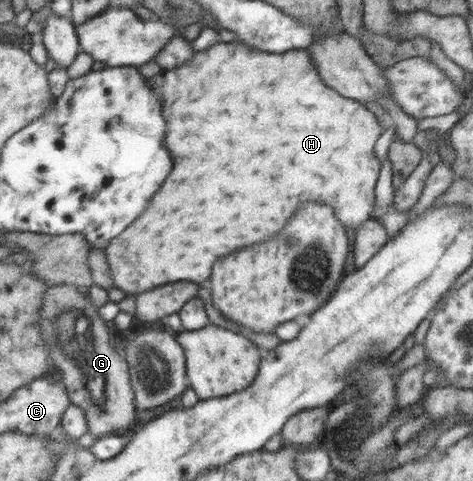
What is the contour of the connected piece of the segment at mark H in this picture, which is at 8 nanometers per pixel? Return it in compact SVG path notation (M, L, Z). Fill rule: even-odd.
M241 41L230 43L219 43L213 47L195 53L195 58L183 66L173 70L162 70L160 74L149 78L150 84L161 94L163 104L163 115L167 119L167 147L173 153L175 159L175 171L171 173L171 179L167 179L163 191L151 199L151 207L143 213L143 219L135 223L135 227L129 227L119 239L113 239L105 248L111 264L112 276L118 289L128 294L143 293L153 287L173 283L173 281L195 281L203 283L211 277L213 265L225 257L231 255L237 249L257 245L263 241L269 241L275 237L283 227L289 223L289 219L295 215L295 209L299 209L301 203L307 203L311 199L319 199L321 203L331 203L335 211L339 211L339 223L343 227L355 229L366 222L375 205L375 179L379 175L379 161L373 155L373 143L381 135L381 127L377 127L377 117L366 109L364 104L358 101L344 98L334 88L329 87L319 73L309 49L291 50L283 54L273 54Z

